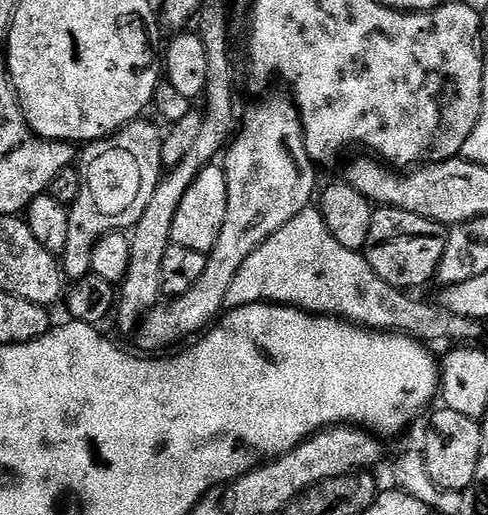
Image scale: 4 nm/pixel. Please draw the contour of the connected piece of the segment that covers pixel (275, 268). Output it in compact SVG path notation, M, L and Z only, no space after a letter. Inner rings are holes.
M317 206L301 208L291 215L294 216L282 228L279 226L272 237L259 244L240 269L229 276L230 281L225 284L227 308L253 303L284 303L301 307L303 311L337 317L371 329L389 329L394 333L405 333L427 344L438 343L441 339L466 341L464 325L458 325L458 317L452 317L448 309L439 307L434 301L426 304L418 299L409 299L405 290L388 285L376 274L372 265L368 265L362 251L344 249L344 245L340 245L340 241L336 241L336 237L328 233L328 225L324 225L324 217Z

